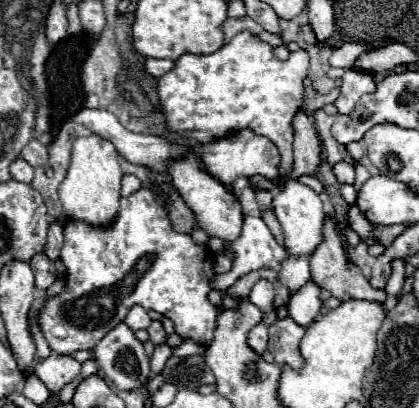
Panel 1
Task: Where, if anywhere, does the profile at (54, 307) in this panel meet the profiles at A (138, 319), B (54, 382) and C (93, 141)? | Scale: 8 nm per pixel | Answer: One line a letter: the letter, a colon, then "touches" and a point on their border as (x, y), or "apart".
A: touches (131, 307)
B: touches (61, 354)
C: touches (103, 226)

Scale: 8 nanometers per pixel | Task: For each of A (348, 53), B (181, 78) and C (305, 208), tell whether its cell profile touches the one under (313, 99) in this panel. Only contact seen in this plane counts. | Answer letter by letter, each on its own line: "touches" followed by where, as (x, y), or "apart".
A: apart
B: touches (303, 91)
C: apart

